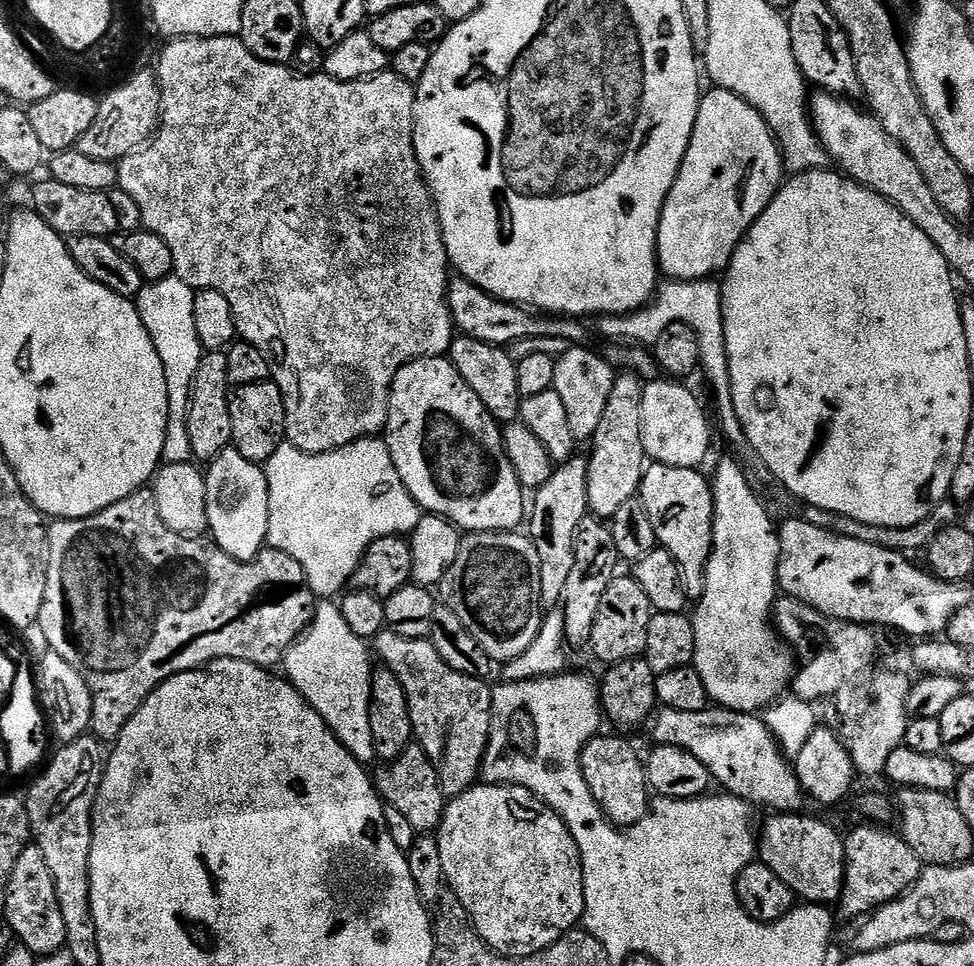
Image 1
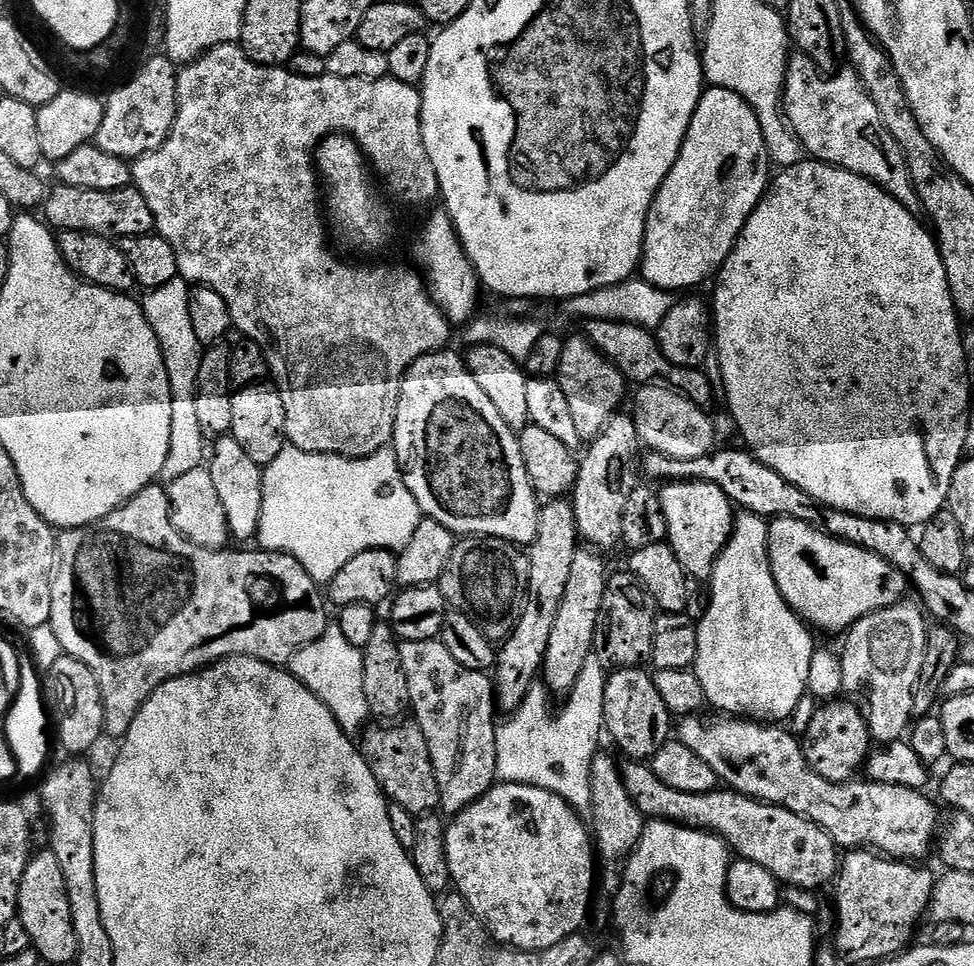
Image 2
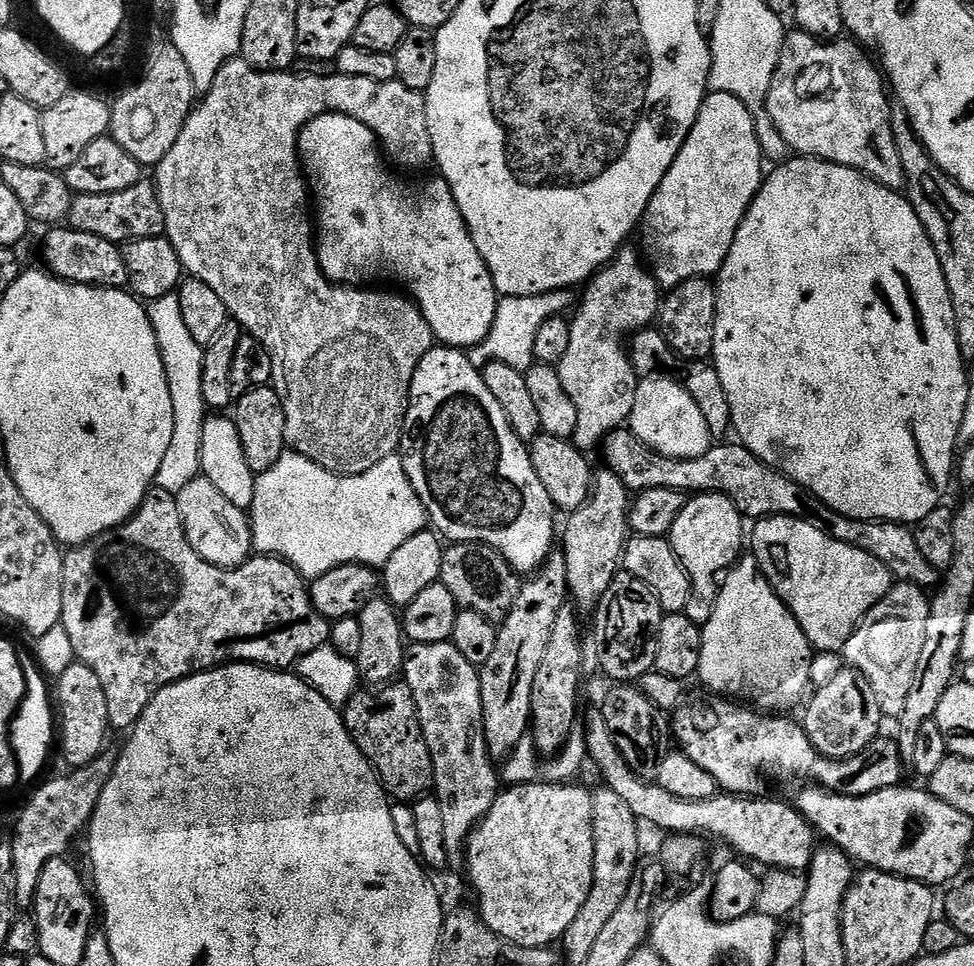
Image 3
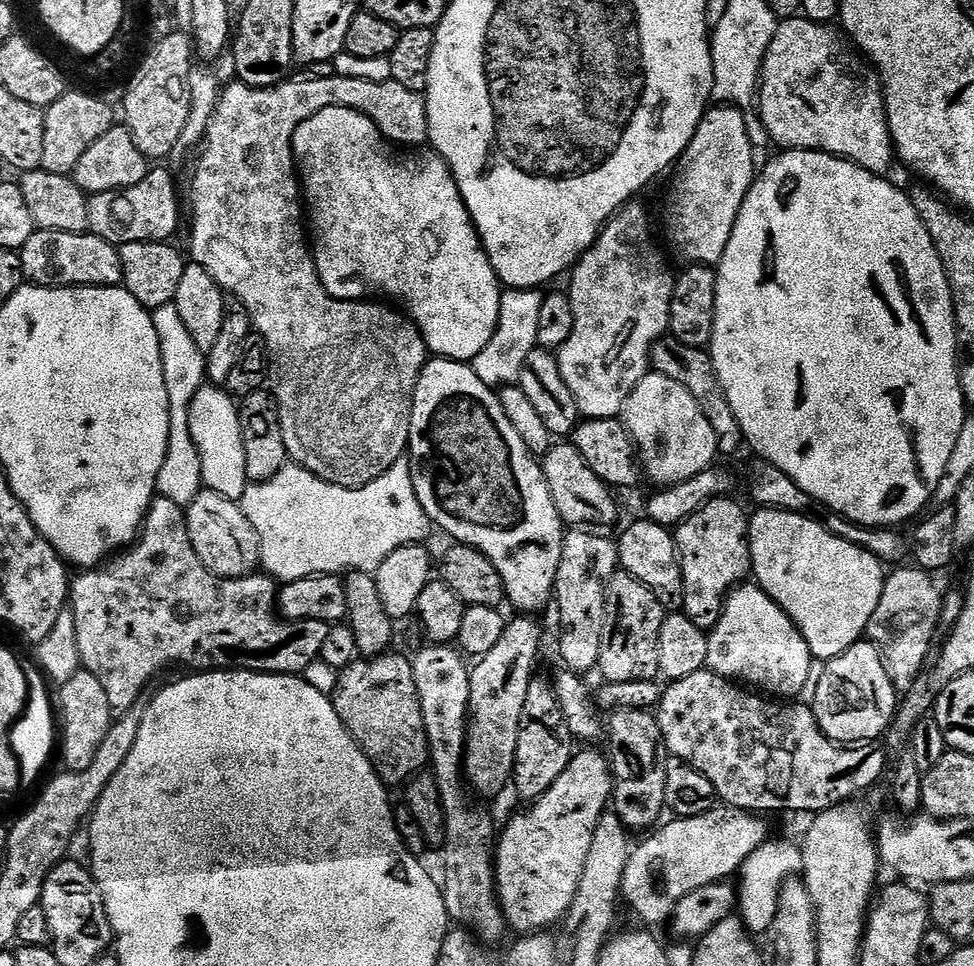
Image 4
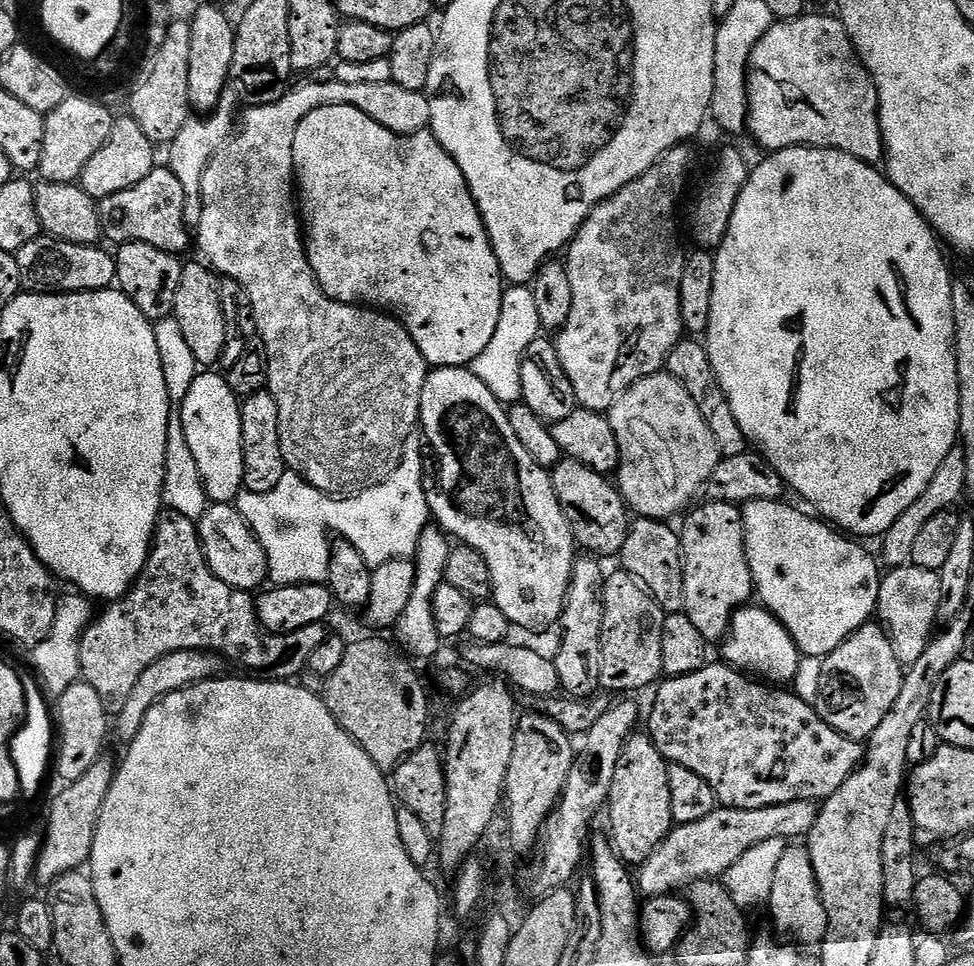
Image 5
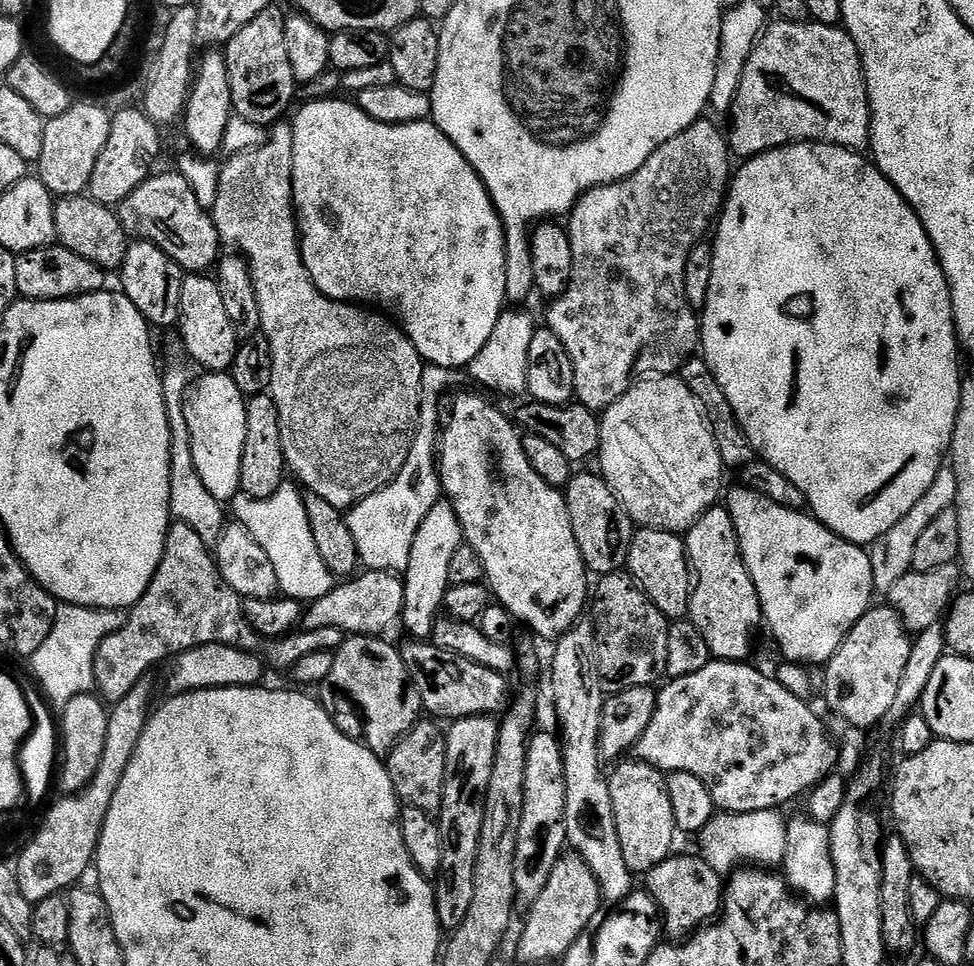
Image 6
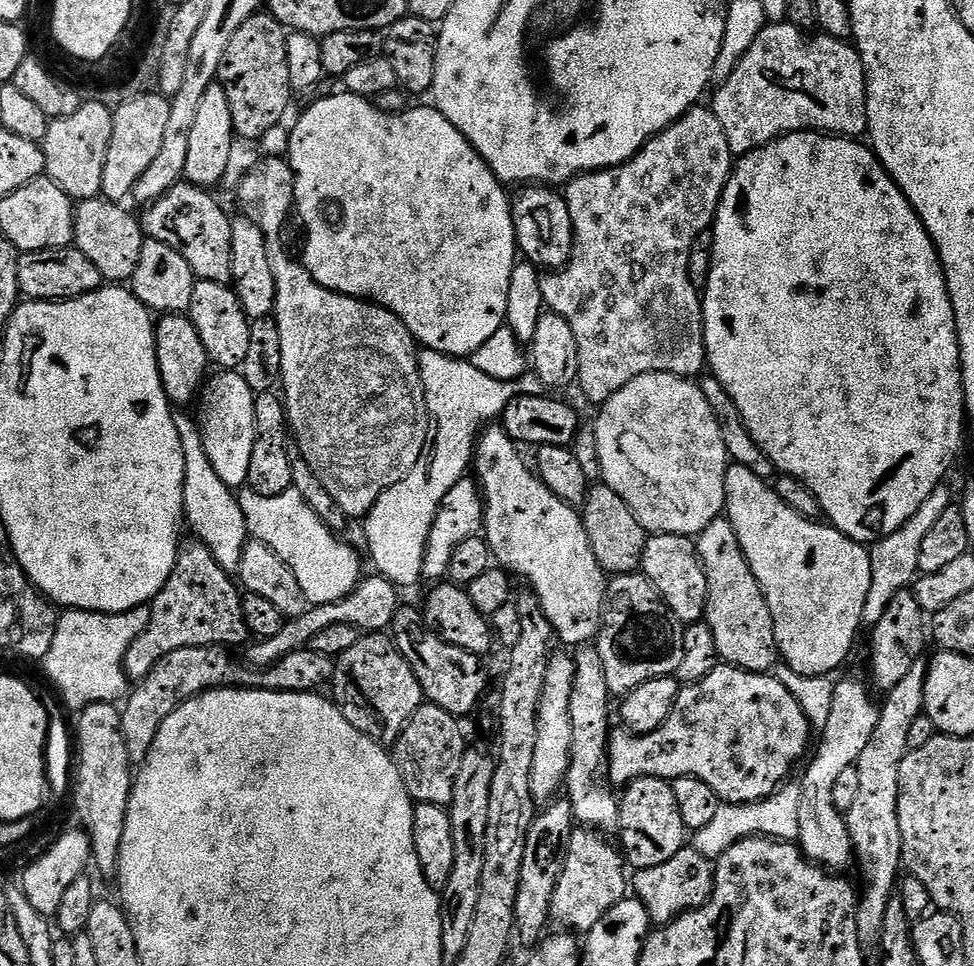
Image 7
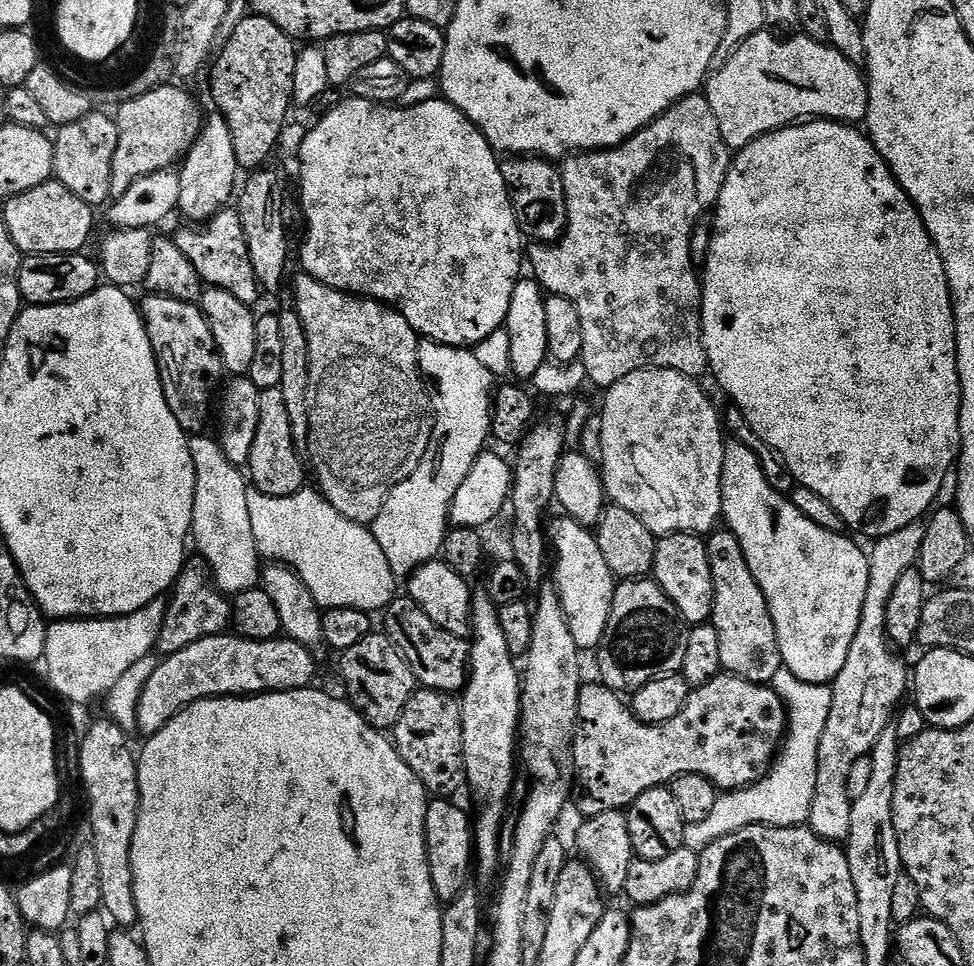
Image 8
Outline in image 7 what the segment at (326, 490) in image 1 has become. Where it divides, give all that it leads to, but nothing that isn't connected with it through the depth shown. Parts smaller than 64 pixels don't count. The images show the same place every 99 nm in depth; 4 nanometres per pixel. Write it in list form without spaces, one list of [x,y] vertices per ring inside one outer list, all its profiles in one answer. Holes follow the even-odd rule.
[[[429,348],[420,352],[420,377],[430,413],[430,443],[420,455],[418,466],[414,466],[398,486],[390,486],[366,517],[368,548],[376,563],[375,571],[400,590],[421,582],[423,556],[435,515],[454,484],[469,475],[482,429],[491,425],[495,416],[497,419],[503,414],[511,400],[529,391],[527,379],[490,378],[490,374],[482,374],[471,359],[447,356]],[[250,487],[239,493],[242,514],[248,523],[249,533],[261,540],[290,570],[294,570],[294,578],[298,578],[298,586],[302,586],[302,594],[309,605],[338,602],[346,598],[362,579],[360,560],[356,552],[348,544],[339,540],[337,533],[322,522],[310,506],[295,490],[278,494],[274,498],[260,496]]]

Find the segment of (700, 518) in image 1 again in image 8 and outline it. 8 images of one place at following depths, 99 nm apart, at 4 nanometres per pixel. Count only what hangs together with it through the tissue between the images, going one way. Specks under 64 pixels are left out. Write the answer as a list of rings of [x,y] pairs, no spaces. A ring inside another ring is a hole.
[[[716,530],[707,537],[708,553],[712,559],[714,588],[716,598],[710,623],[718,630],[722,649],[722,669],[729,676],[737,676],[746,682],[771,685],[774,674],[784,667],[782,650],[778,646],[778,634],[774,626],[774,618],[770,606],[766,602],[766,594],[762,594],[762,586],[754,578],[750,566],[746,562],[746,554],[734,533],[727,530]]]

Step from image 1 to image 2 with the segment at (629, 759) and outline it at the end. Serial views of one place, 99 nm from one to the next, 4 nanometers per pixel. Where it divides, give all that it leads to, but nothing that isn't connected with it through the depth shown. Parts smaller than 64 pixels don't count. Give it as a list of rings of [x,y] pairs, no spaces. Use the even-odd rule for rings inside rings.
[[[597,754],[588,766],[588,773],[590,773],[590,798],[592,799],[590,832],[594,837],[595,851],[601,861],[604,859],[608,864],[623,865],[642,838],[646,817],[640,813],[638,806],[634,806],[634,798],[630,798],[626,790],[624,779],[620,777],[617,757]]]

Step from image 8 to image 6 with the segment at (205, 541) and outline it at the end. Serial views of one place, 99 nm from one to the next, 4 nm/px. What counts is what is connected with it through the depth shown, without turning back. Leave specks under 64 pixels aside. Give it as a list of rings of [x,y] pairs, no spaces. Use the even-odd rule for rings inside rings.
[[[172,338],[168,349],[162,352],[162,356],[163,359],[164,356],[168,359],[168,365],[165,363],[162,368],[162,379],[164,381],[164,401],[172,431],[172,515],[179,523],[189,524],[200,536],[219,538],[224,535],[226,527],[226,519],[224,520],[226,508],[202,484],[202,478],[199,477],[195,466],[190,430],[186,424],[186,414],[184,413],[184,396],[190,387],[189,365],[186,363],[186,356],[182,351],[179,339]]]

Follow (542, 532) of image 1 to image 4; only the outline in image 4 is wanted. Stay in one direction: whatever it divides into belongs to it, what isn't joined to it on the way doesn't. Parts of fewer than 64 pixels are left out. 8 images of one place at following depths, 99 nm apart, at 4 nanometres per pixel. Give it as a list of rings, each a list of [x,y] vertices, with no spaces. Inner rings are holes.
[[[516,619],[520,620],[505,623],[502,638],[494,645],[494,650],[479,657],[470,668],[464,779],[477,797],[496,796],[504,787],[509,787],[518,750],[522,706],[526,706],[526,694],[534,679],[535,672],[532,671],[536,668],[536,655],[540,652],[540,628],[532,621],[535,619]]]

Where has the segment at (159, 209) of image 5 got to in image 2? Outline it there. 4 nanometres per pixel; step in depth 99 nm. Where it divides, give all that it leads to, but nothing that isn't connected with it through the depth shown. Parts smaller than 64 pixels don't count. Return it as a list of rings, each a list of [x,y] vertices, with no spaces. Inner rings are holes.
[[[57,183],[55,187],[44,197],[42,216],[60,232],[89,232],[119,242],[126,236],[147,236],[156,227],[154,214],[150,214],[150,206],[146,206],[146,198],[142,198],[134,186],[118,190],[78,190]]]

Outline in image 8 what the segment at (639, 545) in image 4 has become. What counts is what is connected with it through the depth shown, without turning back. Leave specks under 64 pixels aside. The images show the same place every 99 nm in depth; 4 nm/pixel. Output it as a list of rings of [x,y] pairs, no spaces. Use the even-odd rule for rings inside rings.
[[[675,532],[669,536],[659,537],[652,576],[660,585],[660,589],[674,602],[674,606],[682,614],[685,624],[695,626],[711,621],[716,590],[712,573],[712,559],[703,535],[694,532]]]

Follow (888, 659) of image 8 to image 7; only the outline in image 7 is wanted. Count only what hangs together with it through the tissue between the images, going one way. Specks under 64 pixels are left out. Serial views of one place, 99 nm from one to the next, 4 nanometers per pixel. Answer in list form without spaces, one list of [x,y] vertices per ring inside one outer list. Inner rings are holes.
[[[948,486],[938,487],[934,490],[934,494],[930,494],[930,498],[926,498],[926,502],[922,502],[922,506],[918,506],[918,510],[915,512],[914,518],[910,518],[910,522],[898,526],[898,530],[894,530],[894,534],[877,540],[875,544],[871,545],[870,594],[866,594],[866,606],[862,610],[862,621],[865,625],[876,624],[878,618],[882,618],[882,614],[886,614],[886,606],[890,606],[894,594],[905,591],[917,579],[920,572],[918,553],[922,550],[922,538],[926,538],[926,534],[930,534],[930,529],[938,523],[938,518],[942,518],[942,514],[946,514],[946,510],[953,507],[953,504],[954,496],[952,500],[952,492]],[[860,680],[835,681],[834,706],[830,706],[830,718],[819,733],[820,745],[817,748],[815,745],[807,761],[809,764],[804,772],[804,780],[800,784],[802,806],[798,809],[798,847],[813,864],[829,870],[844,870],[840,868],[851,865],[854,860],[845,813],[834,806],[834,786],[838,783],[838,774],[843,774],[846,769],[856,765],[862,750],[866,750],[866,742],[870,742],[870,734],[874,734],[874,726],[878,726],[880,704],[872,701],[872,696],[868,693],[869,685],[865,684]]]

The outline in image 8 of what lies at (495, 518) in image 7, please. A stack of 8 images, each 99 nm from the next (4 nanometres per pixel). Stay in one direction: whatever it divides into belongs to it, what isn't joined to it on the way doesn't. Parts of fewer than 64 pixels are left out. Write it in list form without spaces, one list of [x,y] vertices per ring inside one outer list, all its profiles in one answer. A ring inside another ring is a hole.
[[[560,518],[553,528],[551,525],[550,540],[555,547],[556,544],[560,547],[558,591],[562,597],[564,613],[570,622],[570,634],[574,634],[574,642],[581,650],[599,649],[606,634],[606,626],[610,622],[618,577],[607,565],[595,535],[578,522]]]

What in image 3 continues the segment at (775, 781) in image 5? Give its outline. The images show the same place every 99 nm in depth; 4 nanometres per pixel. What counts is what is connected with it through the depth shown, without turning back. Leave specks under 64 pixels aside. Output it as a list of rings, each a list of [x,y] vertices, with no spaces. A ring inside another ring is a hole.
[[[703,694],[681,700],[670,716],[670,732],[674,737],[674,744],[679,751],[686,754],[702,770],[707,770],[716,779],[717,785],[725,793],[733,796],[755,797],[763,782],[764,776],[768,780],[777,780],[780,784],[788,784],[791,780],[800,782],[815,782],[828,792],[837,792],[843,796],[865,796],[874,794],[878,790],[895,788],[906,775],[902,762],[902,754],[898,750],[898,742],[891,735],[881,734],[866,745],[858,754],[848,756],[844,760],[832,760],[822,756],[810,742],[803,723],[787,720],[784,714],[765,714],[760,710],[753,710],[740,702],[715,694]]]

